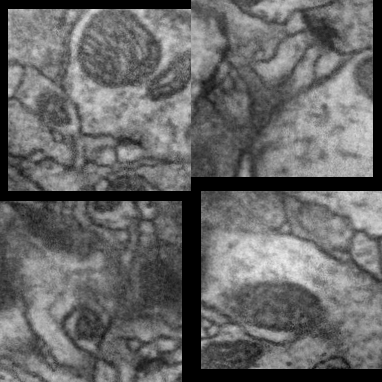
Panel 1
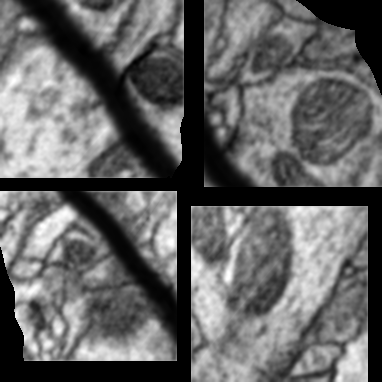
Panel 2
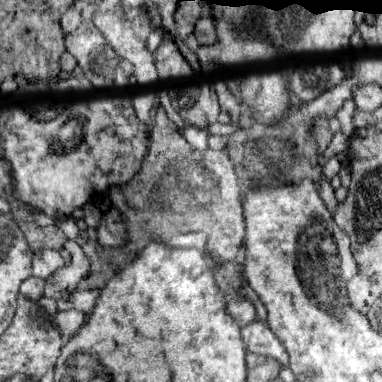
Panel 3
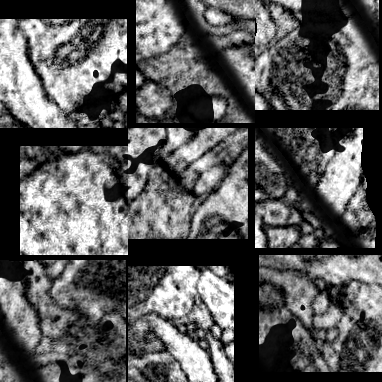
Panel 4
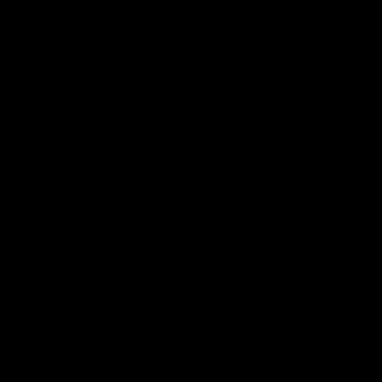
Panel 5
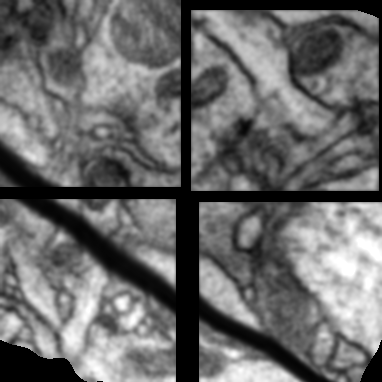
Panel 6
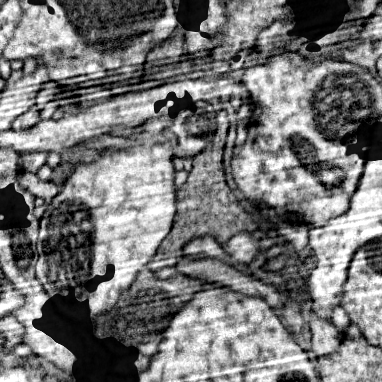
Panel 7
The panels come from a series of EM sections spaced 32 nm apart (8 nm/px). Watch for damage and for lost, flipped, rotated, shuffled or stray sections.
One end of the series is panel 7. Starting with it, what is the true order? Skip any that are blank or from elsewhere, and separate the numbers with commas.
7, 6, 4, 2, 1, 3

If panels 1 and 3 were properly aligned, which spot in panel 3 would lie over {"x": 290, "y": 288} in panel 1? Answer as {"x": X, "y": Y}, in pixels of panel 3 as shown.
{"x": 298, "y": 269}

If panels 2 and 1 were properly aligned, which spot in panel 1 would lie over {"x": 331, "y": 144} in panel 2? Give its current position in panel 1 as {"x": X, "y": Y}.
{"x": 141, "y": 45}

